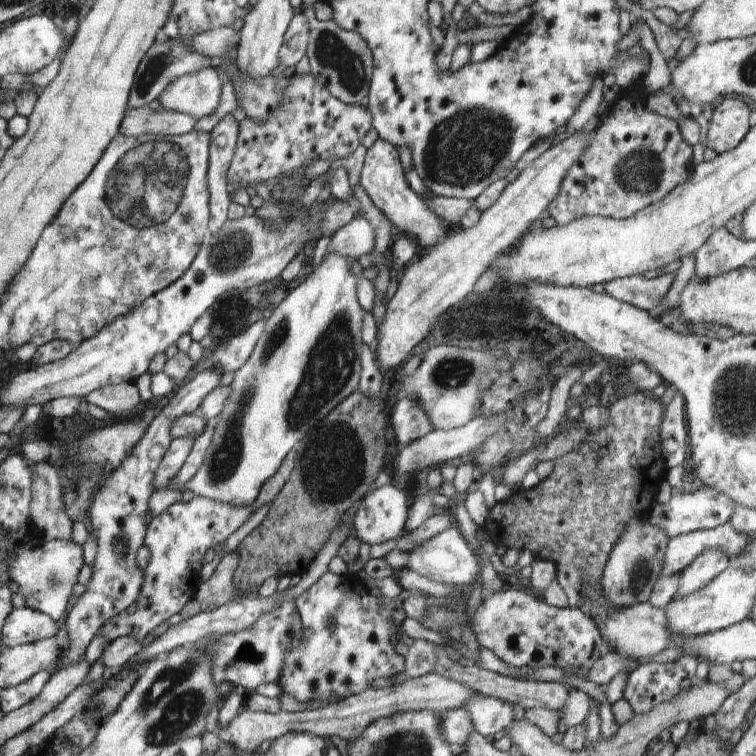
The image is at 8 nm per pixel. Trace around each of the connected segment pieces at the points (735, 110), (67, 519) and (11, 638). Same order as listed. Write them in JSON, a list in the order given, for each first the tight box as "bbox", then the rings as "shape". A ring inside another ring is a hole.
[{"bbox":[707,98,750,154],"shape":[[[726,98],[713,110],[707,146],[717,154],[728,152],[743,141],[750,127],[748,105],[738,98]]]},{"bbox":[30,460,73,540],"shape":[[[47,460],[32,466],[30,523],[40,528],[45,538],[68,540],[71,539],[73,522],[62,500],[58,471]]]},{"bbox":[3,607,56,647],"shape":[[[22,607],[12,609],[3,624],[3,644],[15,647],[56,636],[56,623],[43,612]]]}]

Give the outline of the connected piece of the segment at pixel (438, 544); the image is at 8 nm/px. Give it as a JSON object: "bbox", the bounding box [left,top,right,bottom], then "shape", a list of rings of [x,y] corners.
{"bbox":[383,526,479,592],"shape":[[[450,526],[443,532],[436,534],[421,545],[414,546],[406,552],[397,551],[396,548],[388,551],[383,559],[395,570],[412,570],[420,576],[426,576],[433,581],[446,583],[460,588],[464,592],[472,589],[474,572],[479,570],[479,559],[456,526]]]}

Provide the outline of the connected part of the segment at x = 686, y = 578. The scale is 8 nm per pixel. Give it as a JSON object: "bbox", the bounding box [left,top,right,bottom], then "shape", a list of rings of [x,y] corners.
{"bbox":[678,548,729,597],"shape":[[[723,548],[706,549],[688,565],[679,576],[678,597],[683,597],[708,584],[729,564],[729,558]]]}

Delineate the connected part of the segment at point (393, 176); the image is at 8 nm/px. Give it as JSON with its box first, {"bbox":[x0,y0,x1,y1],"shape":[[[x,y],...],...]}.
{"bbox":[359,139,451,247],"shape":[[[376,139],[367,148],[359,182],[370,200],[406,235],[414,237],[420,246],[433,247],[440,239],[450,234],[451,227],[442,226],[438,217],[429,209],[424,197],[418,196],[406,181],[396,145],[384,139]]]}

